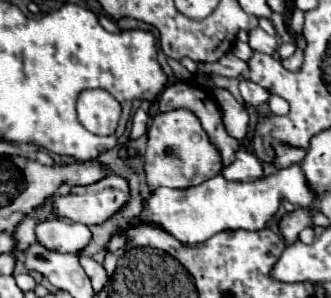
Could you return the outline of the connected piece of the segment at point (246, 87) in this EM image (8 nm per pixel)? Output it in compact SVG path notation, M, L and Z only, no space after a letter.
M242 80L239 84L239 90L247 107L257 107L265 104L269 99L269 92L250 80Z

